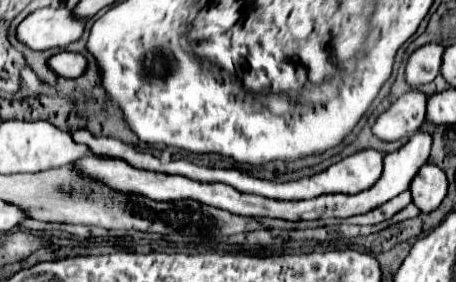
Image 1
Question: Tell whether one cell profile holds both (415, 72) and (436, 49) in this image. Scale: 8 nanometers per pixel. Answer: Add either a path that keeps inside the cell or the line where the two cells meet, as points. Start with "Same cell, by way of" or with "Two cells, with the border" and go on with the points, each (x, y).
Same cell, by way of (415, 69)

